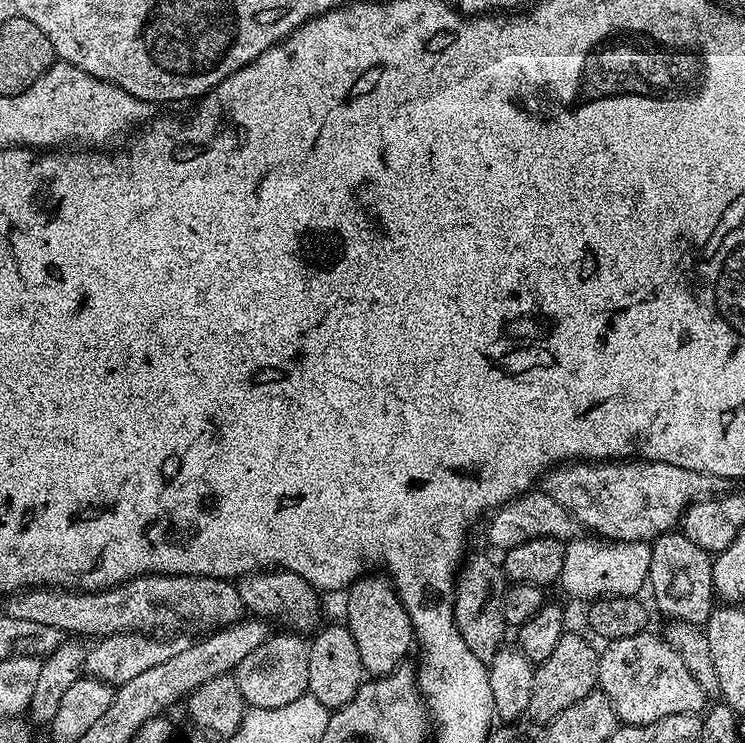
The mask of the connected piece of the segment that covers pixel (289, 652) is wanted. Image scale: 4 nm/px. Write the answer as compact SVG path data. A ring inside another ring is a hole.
M281 631L281 636L269 635L258 650L253 650L242 662L238 662L236 685L238 686L245 705L253 708L277 708L290 706L298 698L305 696L310 682L309 641L303 635L291 631Z

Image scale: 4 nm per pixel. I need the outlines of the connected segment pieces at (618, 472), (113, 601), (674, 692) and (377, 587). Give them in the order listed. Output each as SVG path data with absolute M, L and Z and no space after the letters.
M629 460L627 462L568 462L563 466L553 467L542 480L543 491L554 502L567 510L568 515L576 521L581 529L593 528L597 537L608 542L651 542L663 532L673 531L683 521L684 511L699 500L710 500L727 493L729 481L686 470L682 466L670 466L666 462L653 460Z
M135 576L132 580L127 580L124 584L115 584L113 588L106 588L99 592L85 592L83 590L65 590L62 588L37 588L35 586L29 587L27 590L11 593L7 597L8 608L6 608L7 615L14 618L22 618L26 622L42 622L42 626L54 626L54 630L65 634L71 634L73 637L84 638L80 636L96 636L95 638L103 638L106 636L113 636L119 632L142 632L145 634L168 634L171 628L185 628L188 632L200 632L196 634L211 634L218 628L228 628L232 624L239 623L240 620L245 619L246 609L242 602L242 594L238 594L236 584L230 580L219 580L218 578L210 578L209 576Z
M645 630L633 637L618 638L605 647L608 648L605 652L599 653L598 688L612 703L617 721L635 726L653 724L670 714L703 713L706 693L694 682L694 674L686 670L682 654L674 650L663 635L651 636L650 633Z
M365 574L347 589L348 596L348 620L346 626L350 634L354 634L354 642L358 646L358 655L362 657L362 666L369 677L388 676L395 668L401 667L408 656L408 651L414 648L414 633L410 614L406 612L406 606L402 606L400 595L396 593L396 587L384 574Z

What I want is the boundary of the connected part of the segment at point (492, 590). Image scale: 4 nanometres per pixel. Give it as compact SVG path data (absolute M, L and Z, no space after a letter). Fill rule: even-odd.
M476 556L467 561L461 567L456 581L456 629L462 634L466 646L478 654L478 658L485 662L491 662L494 654L505 643L504 631L506 625L502 606L504 605L504 594L506 591L506 577L504 569L499 563L487 560L484 556Z

